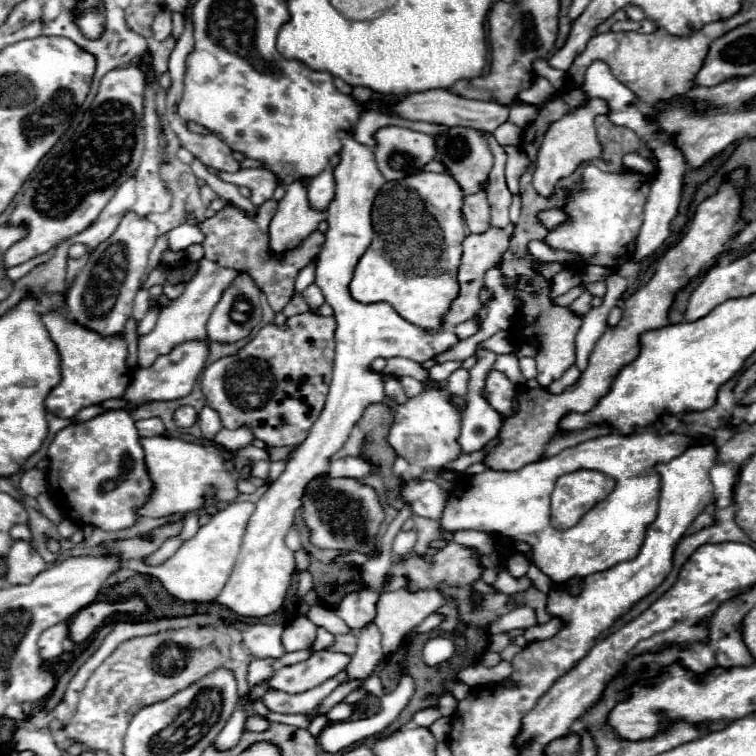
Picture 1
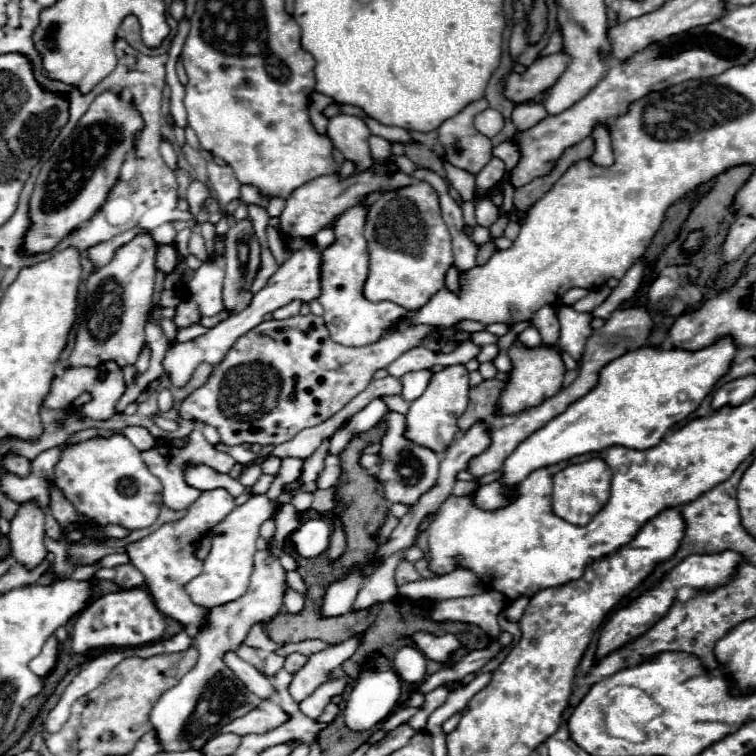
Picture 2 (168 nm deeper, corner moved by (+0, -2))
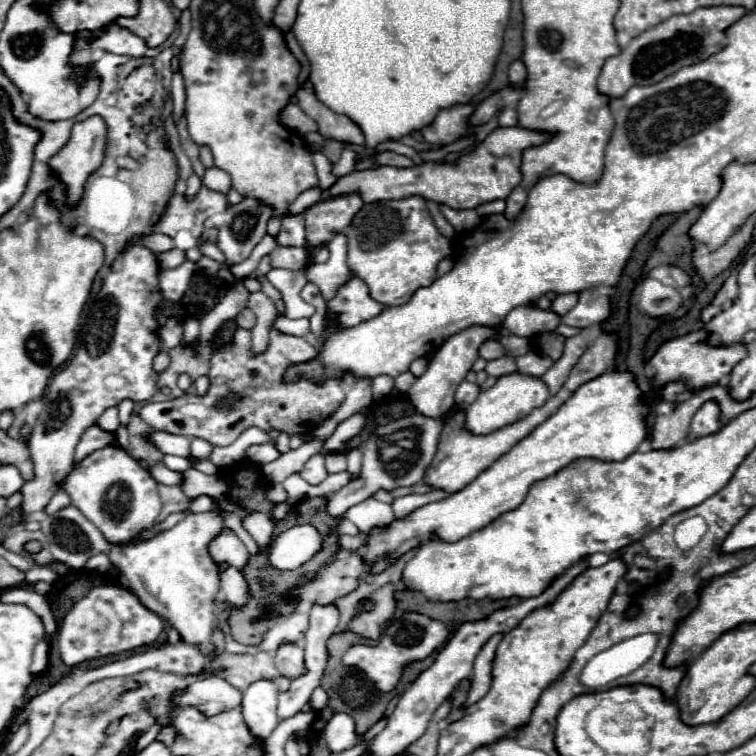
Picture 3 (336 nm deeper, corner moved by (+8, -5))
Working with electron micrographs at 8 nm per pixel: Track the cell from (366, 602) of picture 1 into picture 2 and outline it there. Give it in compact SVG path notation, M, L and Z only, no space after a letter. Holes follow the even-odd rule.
M355 633L353 637L349 637L349 641L341 641L341 645L333 645L321 653L311 655L309 661L297 673L293 673L293 681L289 685L291 697L295 701L303 701L317 687L321 687L325 681L329 681L331 673L335 669L339 669L347 659L351 659L351 655L357 651L361 637L363 637L363 633Z

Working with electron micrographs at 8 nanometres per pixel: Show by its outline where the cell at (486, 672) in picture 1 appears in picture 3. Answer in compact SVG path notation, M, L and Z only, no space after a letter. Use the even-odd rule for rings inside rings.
M335 714L327 722L323 734L331 752L343 752L361 742L373 742L373 738L383 730L383 726L385 726L385 720L379 720L373 728L361 734L355 730L355 720L349 714Z

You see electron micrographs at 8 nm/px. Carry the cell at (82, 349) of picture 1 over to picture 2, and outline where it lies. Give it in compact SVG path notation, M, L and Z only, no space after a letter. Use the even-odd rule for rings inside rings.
M109 361L109 365L101 365L101 369L67 367L67 369L63 369L63 373L59 377L53 379L51 391L45 397L43 405L49 409L65 409L65 405L69 405L69 401L75 401L81 393L89 393L91 401L87 401L81 407L83 415L91 417L91 419L109 419L111 415L115 415L115 403L119 401L123 391L125 391L123 369L117 369L117 365L113 365L113 361Z

